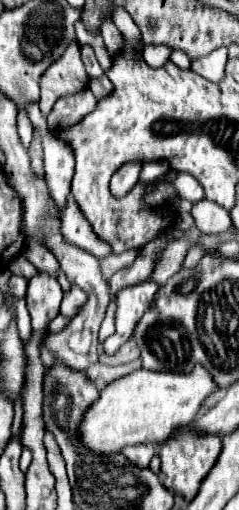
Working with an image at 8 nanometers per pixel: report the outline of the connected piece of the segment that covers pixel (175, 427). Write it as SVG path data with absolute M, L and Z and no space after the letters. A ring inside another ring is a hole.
M194 365L190 373L156 373L138 369L102 389L100 399L84 415L80 425L82 443L98 453L116 453L126 445L152 443L170 439L176 431L188 429L202 409L204 401L218 391L208 369Z

